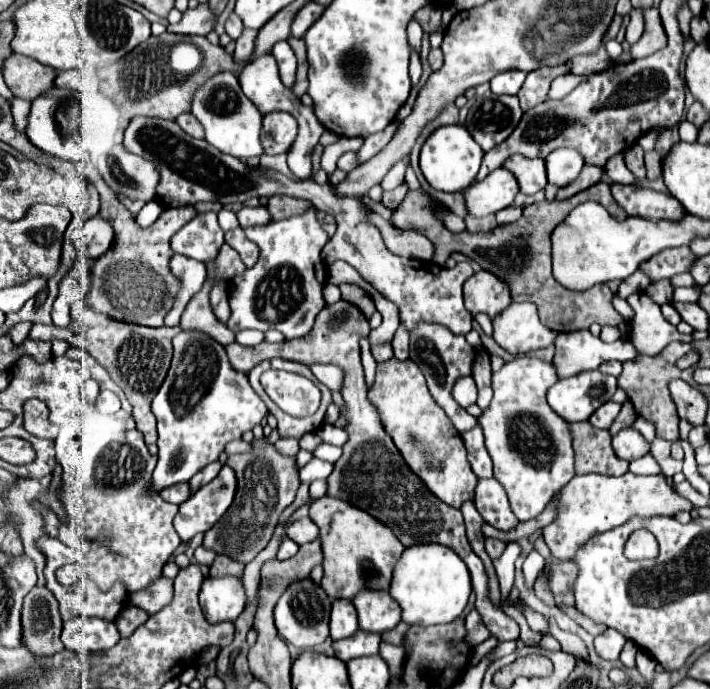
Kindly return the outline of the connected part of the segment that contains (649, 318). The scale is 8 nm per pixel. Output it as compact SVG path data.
M635 292L627 298L629 306L635 310L631 320L631 336L629 340L637 348L639 354L659 354L671 342L691 342L693 336L681 334L673 324L669 324L659 304L653 302L645 292Z

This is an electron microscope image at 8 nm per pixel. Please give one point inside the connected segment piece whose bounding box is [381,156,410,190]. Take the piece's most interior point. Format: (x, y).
(396, 175)

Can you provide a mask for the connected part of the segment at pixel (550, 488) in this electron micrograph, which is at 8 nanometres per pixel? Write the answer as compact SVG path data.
M517 356L493 372L493 398L479 416L485 446L493 460L493 476L503 484L511 510L525 522L537 518L553 494L575 476L575 452L571 446L569 422L551 410L545 400L547 390L557 382L553 362Z

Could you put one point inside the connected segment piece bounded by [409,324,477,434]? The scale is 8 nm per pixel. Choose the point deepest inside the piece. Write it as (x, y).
(443, 357)

